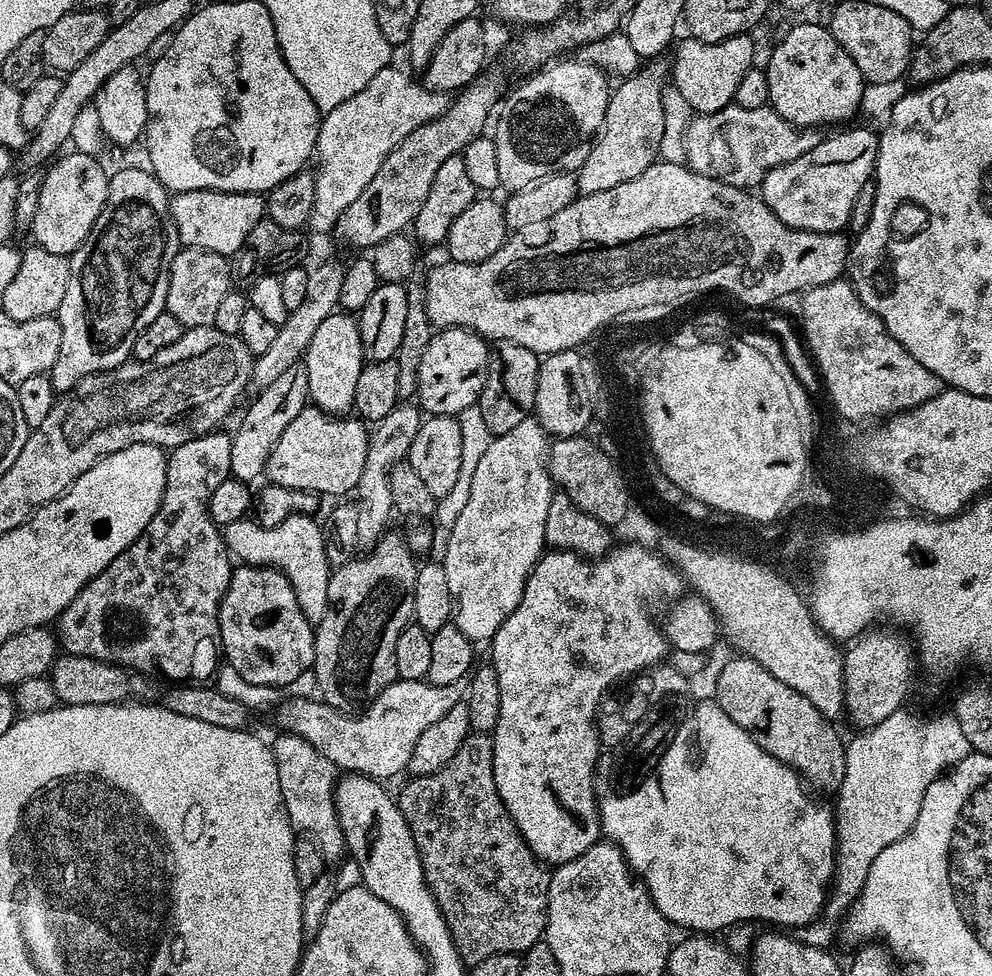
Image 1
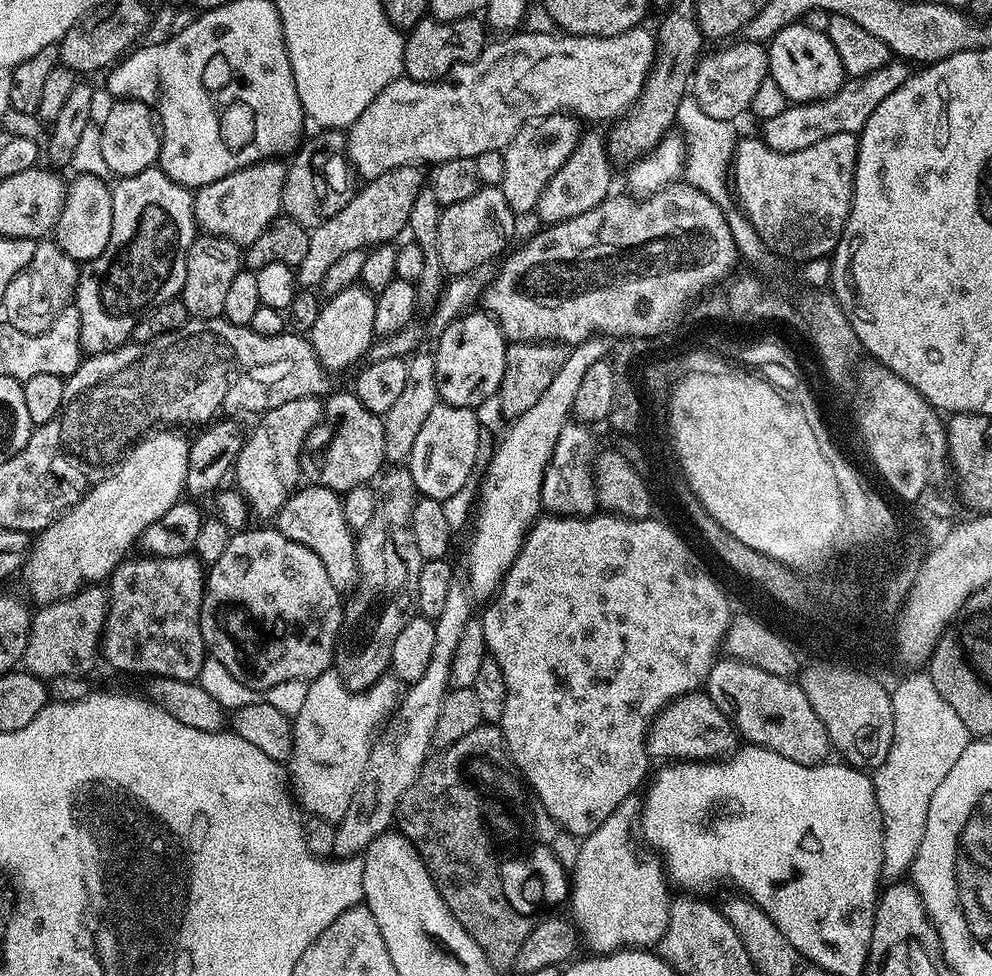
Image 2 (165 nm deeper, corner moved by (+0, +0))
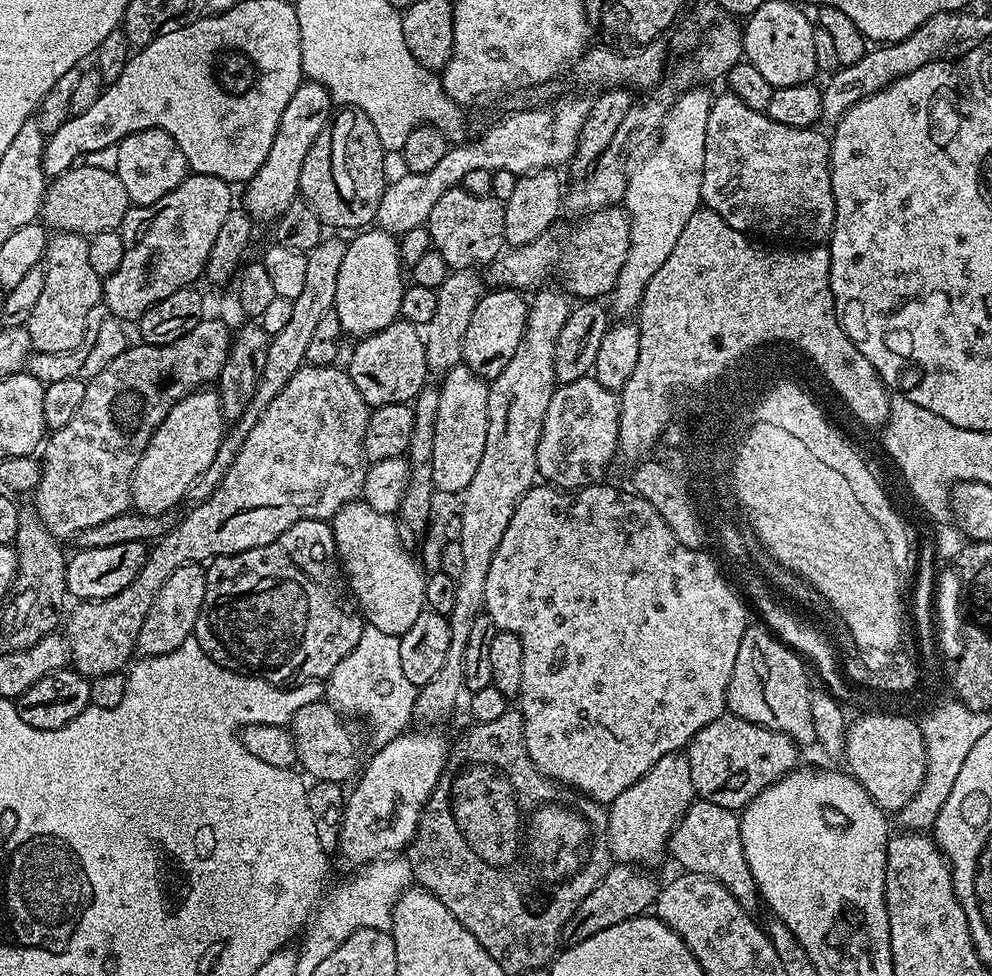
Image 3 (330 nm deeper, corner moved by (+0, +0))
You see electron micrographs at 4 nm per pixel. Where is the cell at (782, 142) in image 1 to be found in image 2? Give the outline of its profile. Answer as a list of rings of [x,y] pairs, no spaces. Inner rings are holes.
[[[893,58],[886,66],[882,66],[882,70],[874,70],[871,74],[845,79],[844,85],[826,98],[810,100],[807,104],[789,103],[788,108],[782,114],[763,121],[762,139],[774,150],[793,152],[794,150],[806,150],[806,146],[814,146],[814,142],[822,142],[822,138],[830,138],[830,134],[850,134],[851,132],[858,134],[866,126],[870,114],[874,114],[874,110],[878,110],[878,105],[886,98],[890,98],[890,94],[894,94],[894,90],[898,90],[898,86],[902,86],[902,82],[906,82],[909,75],[909,65],[899,58]]]

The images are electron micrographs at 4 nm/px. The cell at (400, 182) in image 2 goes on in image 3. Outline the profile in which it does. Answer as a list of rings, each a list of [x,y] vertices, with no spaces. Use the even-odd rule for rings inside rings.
[[[324,238],[320,244],[314,246],[307,253],[306,283],[302,286],[302,294],[298,294],[298,298],[292,301],[294,311],[290,323],[277,336],[271,337],[266,350],[266,358],[259,365],[260,381],[254,390],[254,398],[250,398],[244,413],[237,420],[231,421],[230,427],[225,431],[223,442],[218,446],[218,454],[214,454],[214,462],[210,462],[208,469],[190,486],[187,495],[189,501],[208,500],[210,494],[214,494],[214,490],[222,482],[226,470],[230,470],[242,442],[246,440],[246,434],[250,434],[250,430],[254,430],[254,426],[258,422],[258,418],[262,418],[266,406],[270,406],[270,402],[274,402],[274,398],[278,398],[278,394],[282,394],[282,386],[286,386],[286,382],[290,382],[290,378],[294,378],[296,371],[304,367],[306,346],[310,346],[310,337],[314,335],[318,321],[326,313],[333,311],[336,302],[338,266],[342,262],[347,249],[347,243],[343,239],[340,241]]]

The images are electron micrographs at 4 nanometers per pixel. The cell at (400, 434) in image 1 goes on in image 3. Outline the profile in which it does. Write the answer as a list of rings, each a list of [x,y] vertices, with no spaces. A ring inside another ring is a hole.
[[[458,268],[449,271],[442,286],[436,289],[438,310],[434,314],[434,318],[430,318],[430,322],[422,332],[429,373],[443,374],[449,372],[451,368],[463,361],[466,330],[470,327],[474,306],[478,306],[480,297],[484,295],[485,291],[481,273],[471,268]],[[480,280],[482,285],[480,285]]]

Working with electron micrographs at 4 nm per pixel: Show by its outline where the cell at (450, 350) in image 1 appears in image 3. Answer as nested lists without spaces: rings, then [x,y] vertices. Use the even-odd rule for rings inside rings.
[[[492,288],[480,297],[478,306],[474,306],[474,315],[470,318],[470,327],[464,339],[464,358],[462,363],[483,380],[495,380],[502,370],[506,370],[506,362],[514,358],[514,350],[518,350],[518,342],[522,342],[522,334],[528,321],[529,301],[524,300],[525,293],[515,288]]]

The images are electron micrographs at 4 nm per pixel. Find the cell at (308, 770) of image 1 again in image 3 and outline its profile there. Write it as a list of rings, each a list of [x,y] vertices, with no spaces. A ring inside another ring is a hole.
[[[365,626],[362,638],[358,638],[358,646],[354,646],[354,650],[350,650],[350,654],[346,654],[326,678],[327,703],[349,717],[361,716],[368,723],[376,746],[389,744],[395,736],[401,735],[409,727],[408,722],[413,719],[416,708],[418,688],[406,678],[406,674],[402,674],[399,649],[400,637]]]

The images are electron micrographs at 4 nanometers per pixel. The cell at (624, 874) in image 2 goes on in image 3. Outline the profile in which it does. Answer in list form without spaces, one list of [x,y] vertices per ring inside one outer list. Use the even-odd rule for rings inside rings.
[[[675,751],[658,758],[652,769],[630,790],[622,790],[607,809],[608,848],[613,857],[621,864],[644,866],[647,860],[665,855],[672,832],[696,799],[687,755]]]

